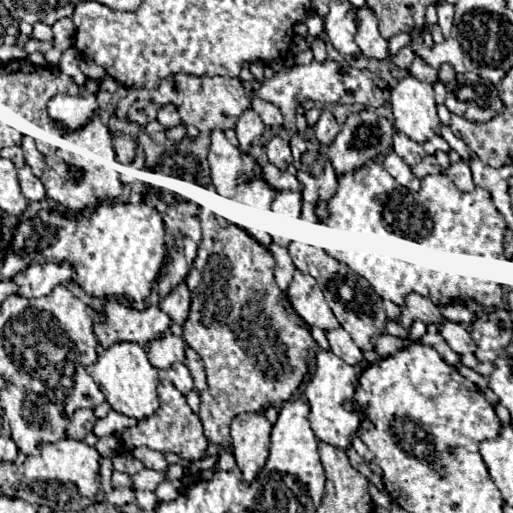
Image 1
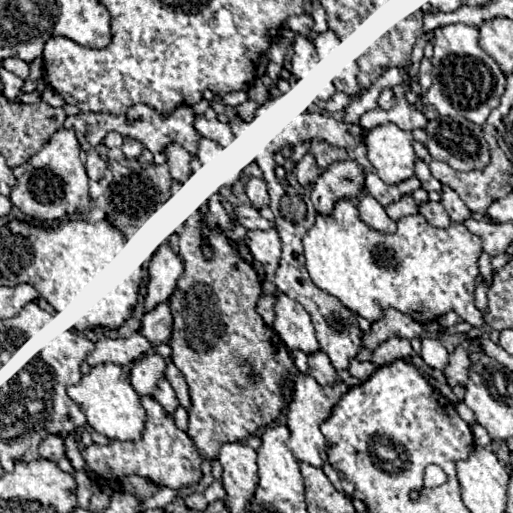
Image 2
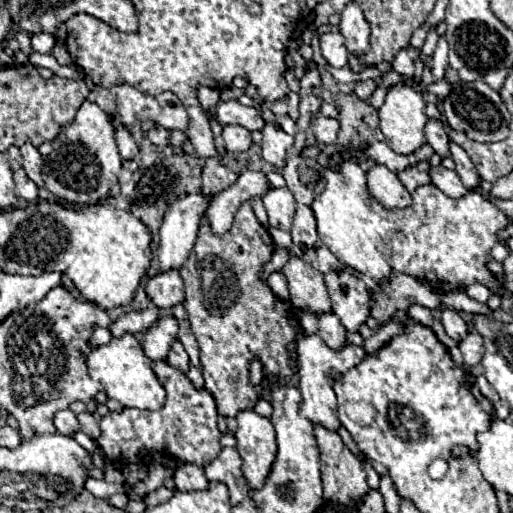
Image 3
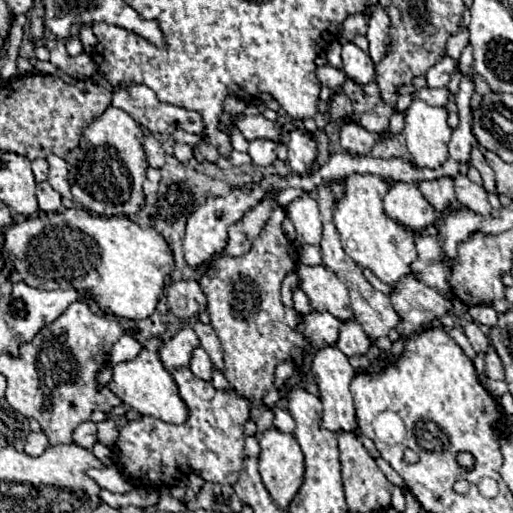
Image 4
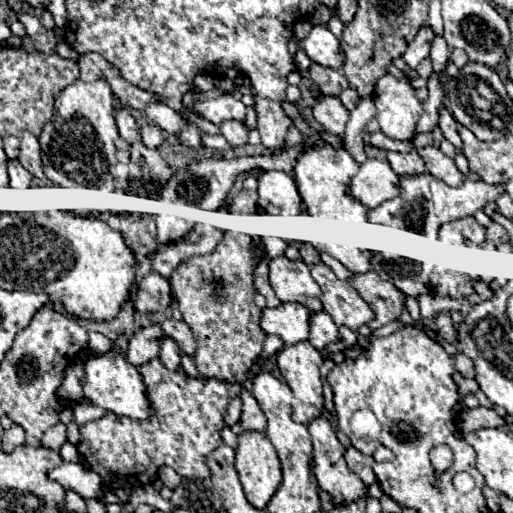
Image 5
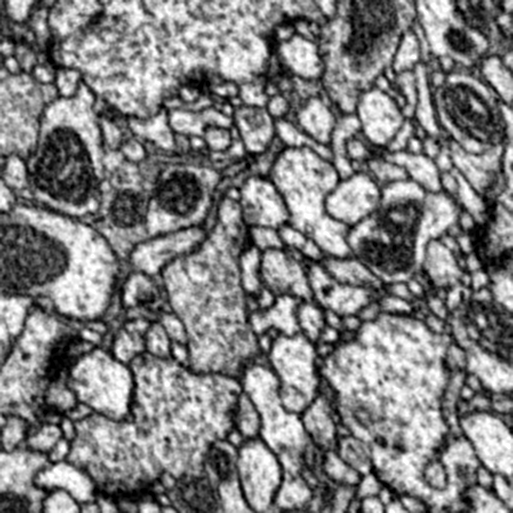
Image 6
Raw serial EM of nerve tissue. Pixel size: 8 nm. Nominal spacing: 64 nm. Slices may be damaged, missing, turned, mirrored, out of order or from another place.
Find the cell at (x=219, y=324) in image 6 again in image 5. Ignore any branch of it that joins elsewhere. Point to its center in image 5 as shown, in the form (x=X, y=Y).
(x=216, y=293)

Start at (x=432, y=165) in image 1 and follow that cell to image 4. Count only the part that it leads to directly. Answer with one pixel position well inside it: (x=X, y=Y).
(x=440, y=193)

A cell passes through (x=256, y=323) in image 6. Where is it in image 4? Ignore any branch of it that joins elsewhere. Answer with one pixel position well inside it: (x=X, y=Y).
(x=322, y=329)

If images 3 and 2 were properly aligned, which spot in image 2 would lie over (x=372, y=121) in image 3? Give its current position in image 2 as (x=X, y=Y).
(x=355, y=154)

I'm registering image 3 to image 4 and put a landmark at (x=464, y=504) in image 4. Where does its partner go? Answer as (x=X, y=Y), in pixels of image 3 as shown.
(x=440, y=489)

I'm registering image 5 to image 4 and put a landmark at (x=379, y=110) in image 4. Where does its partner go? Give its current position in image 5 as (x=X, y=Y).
(x=352, y=88)

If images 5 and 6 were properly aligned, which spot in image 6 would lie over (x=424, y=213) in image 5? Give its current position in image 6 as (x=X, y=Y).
(x=413, y=222)

